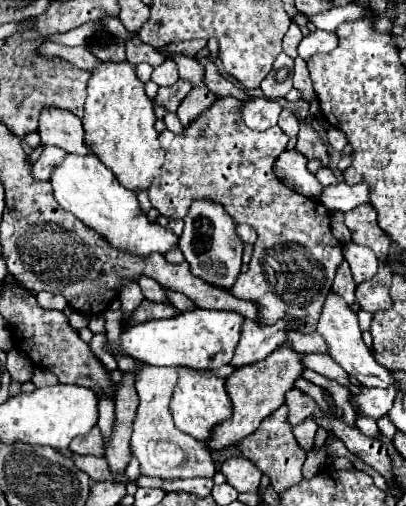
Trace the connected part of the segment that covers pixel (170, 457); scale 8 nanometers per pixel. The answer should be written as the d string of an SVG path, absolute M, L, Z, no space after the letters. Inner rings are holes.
M143 366L137 372L135 388L139 394L139 408L133 424L131 452L139 460L141 474L145 476L159 476L163 480L195 478L195 476L213 478L215 466L213 466L209 448L201 440L177 430L169 412L169 402L171 402L173 388L177 384L179 370L181 370L179 366L169 366L169 368Z

